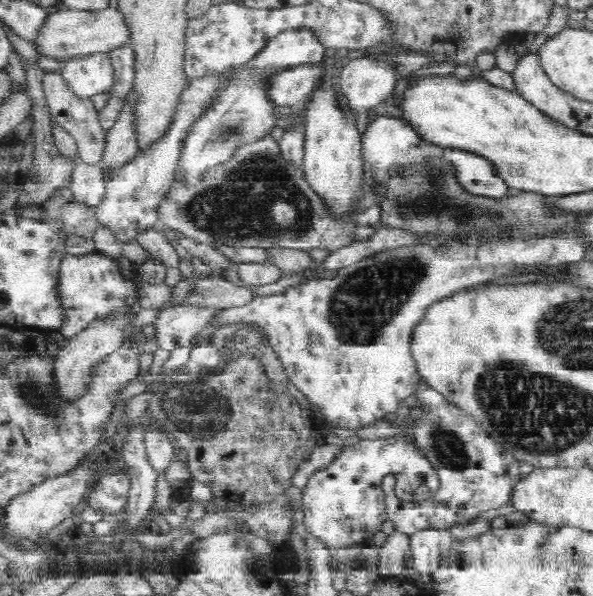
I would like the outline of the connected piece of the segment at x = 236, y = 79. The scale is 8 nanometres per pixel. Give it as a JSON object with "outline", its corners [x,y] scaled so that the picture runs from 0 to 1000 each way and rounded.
{"outline":[[[518,49],[477,52],[467,60],[454,64],[447,77],[427,91],[413,107],[405,107],[376,126],[374,144],[349,176],[337,180],[337,188],[320,206],[312,232],[305,235],[304,262],[298,265],[298,277],[292,287],[293,309],[305,310],[305,314],[332,312],[346,300],[352,300],[352,289],[359,284],[393,268],[400,262],[400,255],[406,255],[406,248],[455,228],[467,208],[467,180],[470,180],[454,163],[459,131],[484,116],[543,102],[546,82],[535,64],[528,62],[528,57],[521,55]]]}

